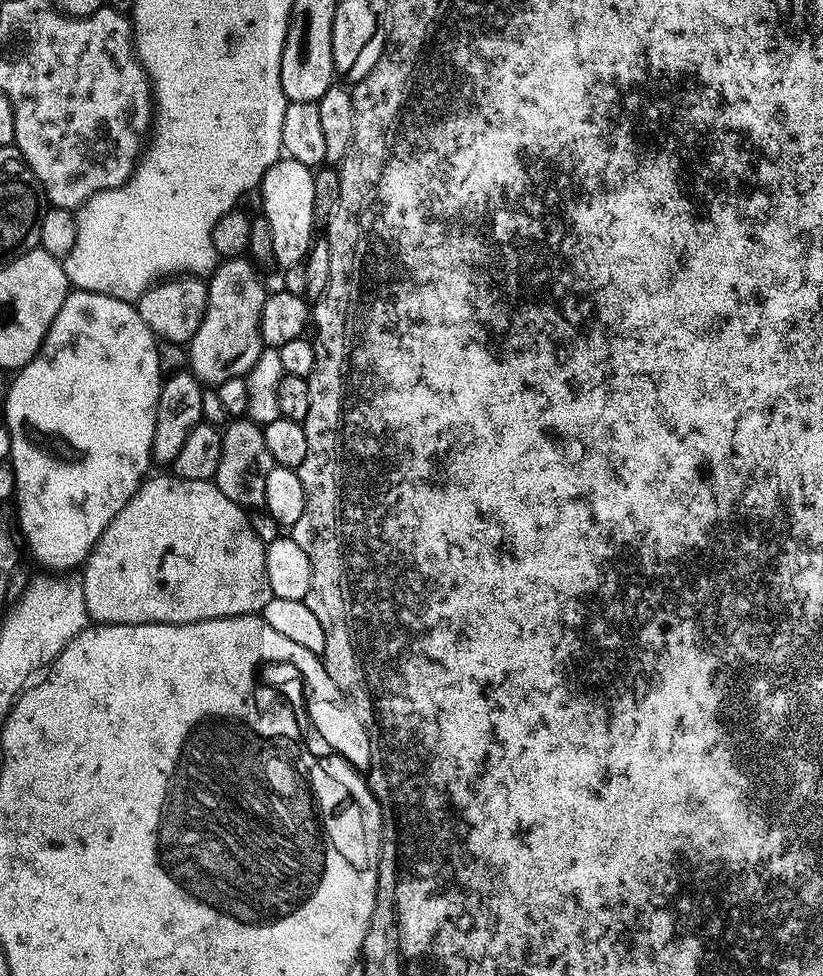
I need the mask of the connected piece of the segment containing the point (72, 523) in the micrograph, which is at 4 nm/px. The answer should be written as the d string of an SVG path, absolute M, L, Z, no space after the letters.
M79 290L69 291L66 302L62 302L62 310L54 318L50 326L47 338L44 339L44 347L37 352L36 357L24 365L15 373L16 381L8 392L8 401L4 404L2 418L8 424L12 435L12 450L10 463L12 472L16 475L16 520L20 523L20 532L32 551L32 556L44 568L53 568L53 573L64 574L67 568L79 569L92 547L98 542L98 538L114 522L114 518L126 502L140 489L142 481L149 475L148 464L153 463L152 443L154 442L154 426L156 425L156 407L160 397L160 385L162 383L162 371L159 366L159 358L156 353L157 337L142 322L135 307L129 301L110 298L106 294L97 292L81 292Z

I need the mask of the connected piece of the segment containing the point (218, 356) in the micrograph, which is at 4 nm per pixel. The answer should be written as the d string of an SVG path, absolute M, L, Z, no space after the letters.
M228 258L207 281L208 308L204 311L202 326L198 326L190 341L190 370L201 385L219 386L226 378L247 377L254 362L258 362L262 351L260 315L266 287L255 266L248 258Z

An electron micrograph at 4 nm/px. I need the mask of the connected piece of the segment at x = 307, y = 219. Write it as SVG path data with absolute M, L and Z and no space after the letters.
M280 158L258 185L263 196L263 211L270 226L272 239L272 260L280 270L304 263L308 248L314 239L312 223L316 220L316 180L313 169L302 166L302 162L294 162Z

